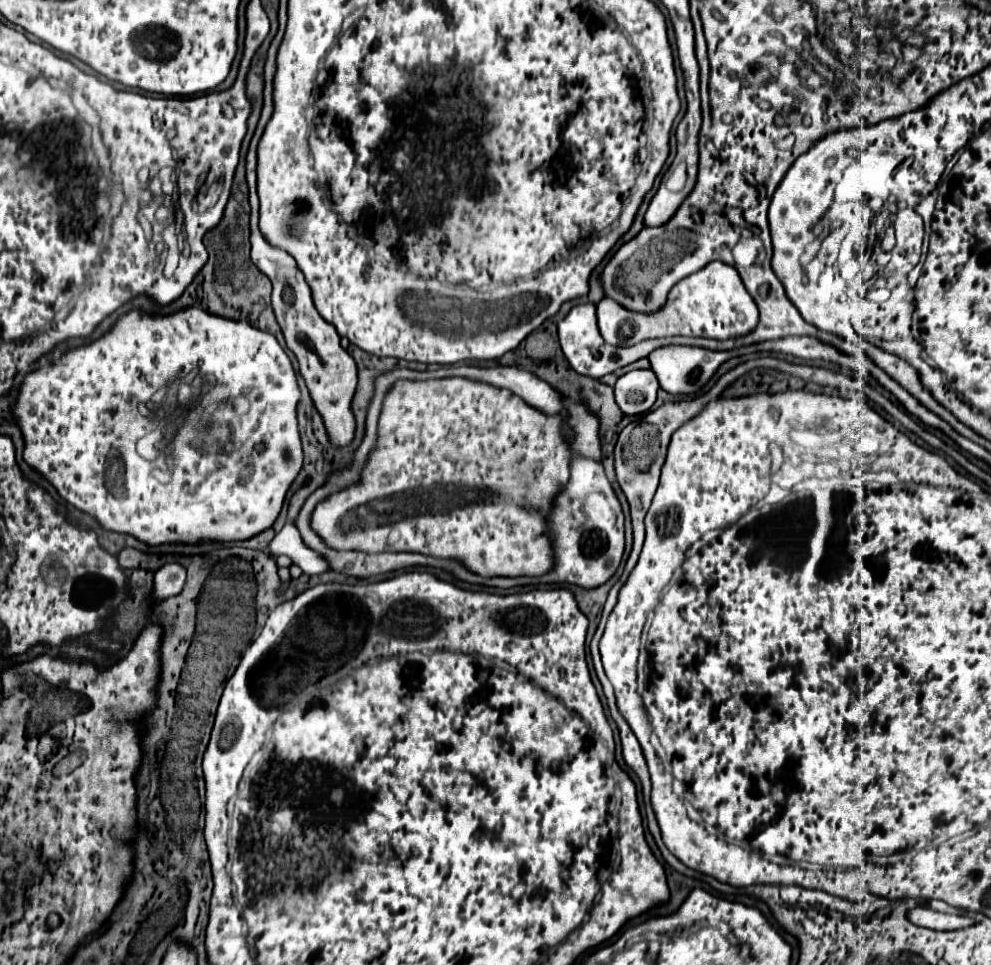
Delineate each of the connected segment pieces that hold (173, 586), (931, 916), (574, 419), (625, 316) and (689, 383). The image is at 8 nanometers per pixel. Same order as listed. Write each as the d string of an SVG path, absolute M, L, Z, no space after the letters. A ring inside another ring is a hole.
M165 563L161 569L155 571L155 587L153 587L153 597L155 599L167 599L171 595L181 593L183 585L187 579L187 571L181 563Z
M915 907L909 909L907 913L909 921L913 921L915 925L921 927L931 927L931 929L961 929L967 925L973 925L973 921L969 917L959 917L959 915L945 915L945 913L937 913L929 907Z
M451 377L451 379L437 379L437 381L397 381L393 389L387 393L383 401L383 411L379 417L379 443L377 449L371 453L371 457L365 463L365 469L361 473L361 481L341 493L331 495L329 499L321 501L315 507L311 527L325 539L327 545L335 549L359 549L367 553L379 553L379 551L417 551L427 553L435 557L457 557L461 559L471 571L481 573L483 577L517 577L517 575L543 575L553 567L553 549L551 539L547 537L545 517L551 509L551 501L569 479L569 459L571 453L583 453L585 457L601 459L601 447L599 447L599 419L587 413L585 405L577 405L571 399L563 399L565 407L569 409L569 419L575 429L575 443L567 443L561 435L561 419L559 417L547 417L535 409L531 409L525 401L521 401L517 395L513 395L507 389L497 389L487 383L477 383L471 379Z
M711 261L697 273L681 279L669 293L667 305L657 315L641 315L615 305L611 299L601 299L597 303L597 321L603 339L613 347L631 347L645 339L687 335L687 337L707 337L707 339L735 339L745 337L759 323L759 309L753 297L747 293L735 267Z
M661 347L655 349L649 357L651 369L655 371L659 385L671 395L699 395L699 391L711 381L717 369L731 357L739 357L741 353L735 351L709 351L701 347Z

